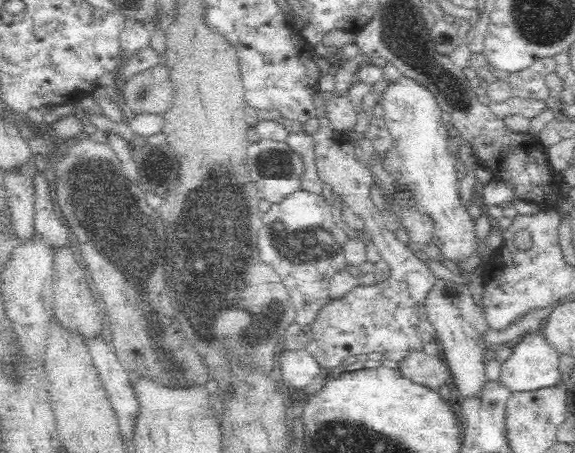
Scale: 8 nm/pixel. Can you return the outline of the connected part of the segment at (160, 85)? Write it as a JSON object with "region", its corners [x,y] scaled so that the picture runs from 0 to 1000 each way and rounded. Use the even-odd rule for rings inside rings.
{"region":[[[283,141],[233,166],[210,196],[216,208],[210,232],[228,256],[285,256],[303,219],[292,152]]]}

